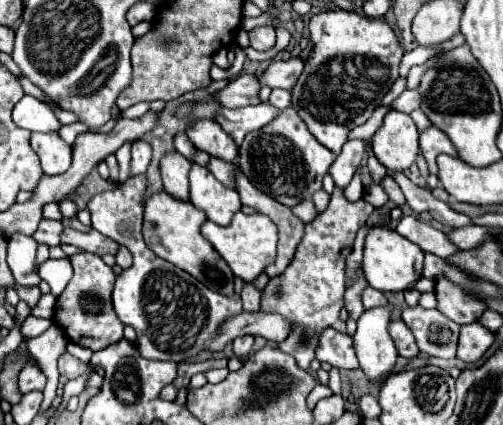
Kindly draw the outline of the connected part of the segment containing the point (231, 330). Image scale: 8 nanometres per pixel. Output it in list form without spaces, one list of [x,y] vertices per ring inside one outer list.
[[[240,313],[232,319],[228,319],[220,335],[206,345],[210,351],[220,351],[224,349],[226,343],[232,343],[240,335],[262,335],[270,341],[282,341],[290,333],[290,323],[282,319],[280,315],[270,315],[270,313]]]

